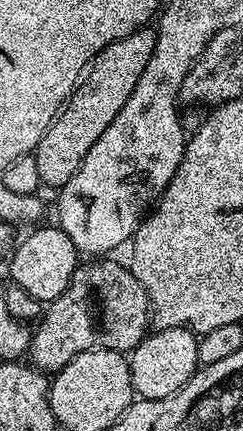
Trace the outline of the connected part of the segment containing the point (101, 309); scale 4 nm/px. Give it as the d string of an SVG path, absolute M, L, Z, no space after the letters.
M94 258L89 261L91 264L79 263L64 294L45 305L36 324L38 329L33 329L28 353L29 363L39 372L56 373L68 366L72 358L93 348L129 353L148 335L152 313L144 286L140 286L125 263L117 264L110 259L114 258Z

